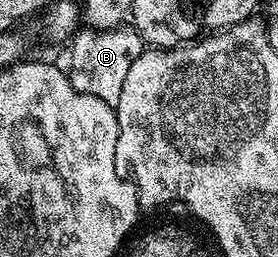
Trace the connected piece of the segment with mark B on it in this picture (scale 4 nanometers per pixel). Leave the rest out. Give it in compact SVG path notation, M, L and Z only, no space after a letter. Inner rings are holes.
M130 26L102 31L83 29L71 39L71 46L70 68L67 73L71 86L78 92L98 96L100 100L112 105L116 104L118 96L122 94L123 81L130 72L130 66L146 48L140 34Z

